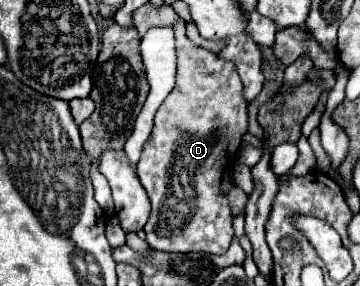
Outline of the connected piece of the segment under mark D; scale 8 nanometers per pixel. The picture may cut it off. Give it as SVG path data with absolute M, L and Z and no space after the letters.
M175 19L173 29L177 39L177 85L157 109L151 137L147 139L137 165L137 177L151 199L151 217L145 225L147 243L151 249L165 253L223 255L235 237L227 193L233 187L229 167L233 167L233 161L237 161L241 137L247 133L247 103L243 101L243 83L235 73L235 65L215 57L215 53L191 43L185 37L183 19Z

